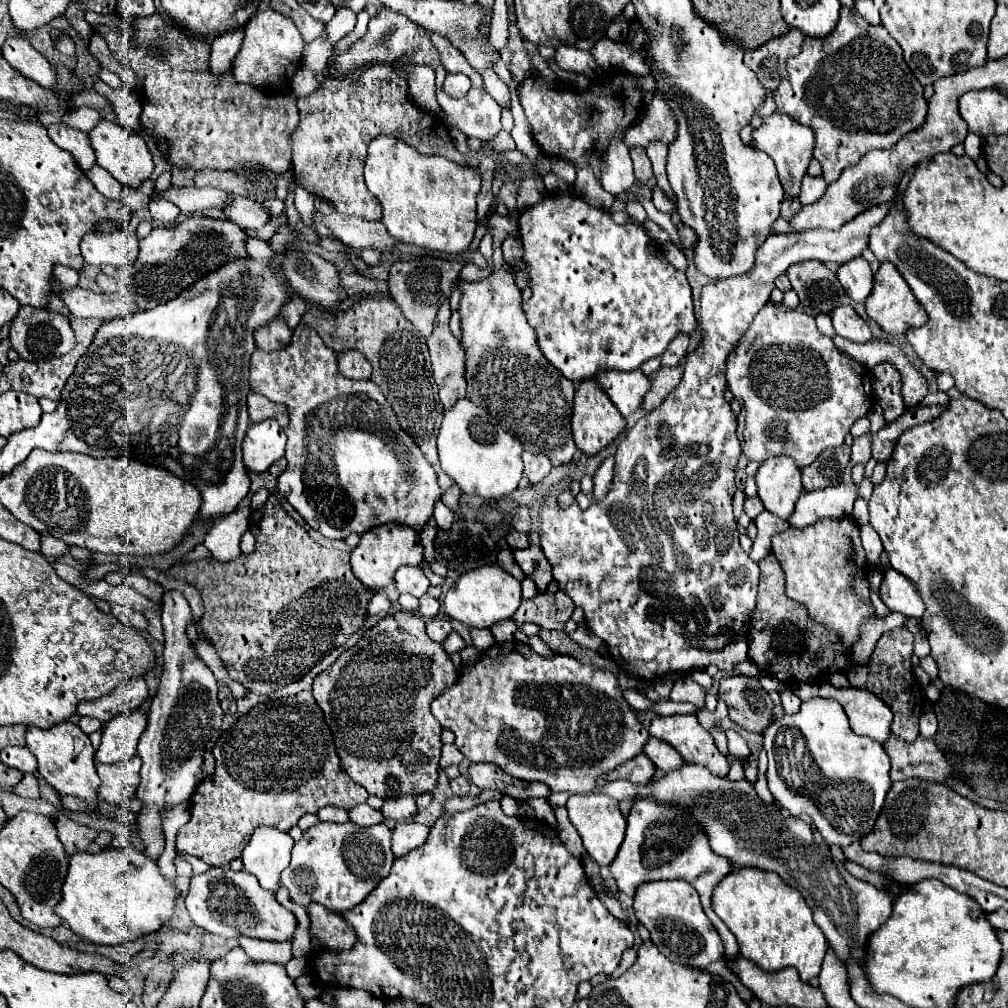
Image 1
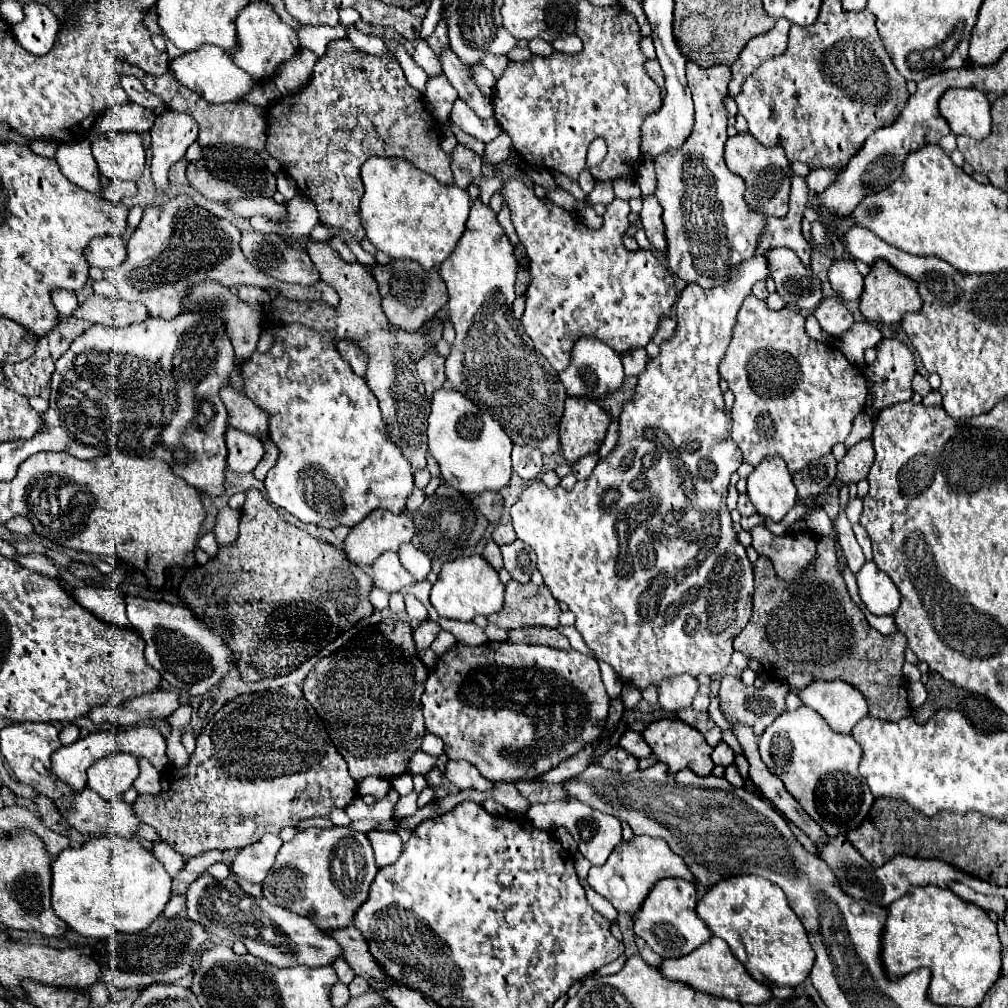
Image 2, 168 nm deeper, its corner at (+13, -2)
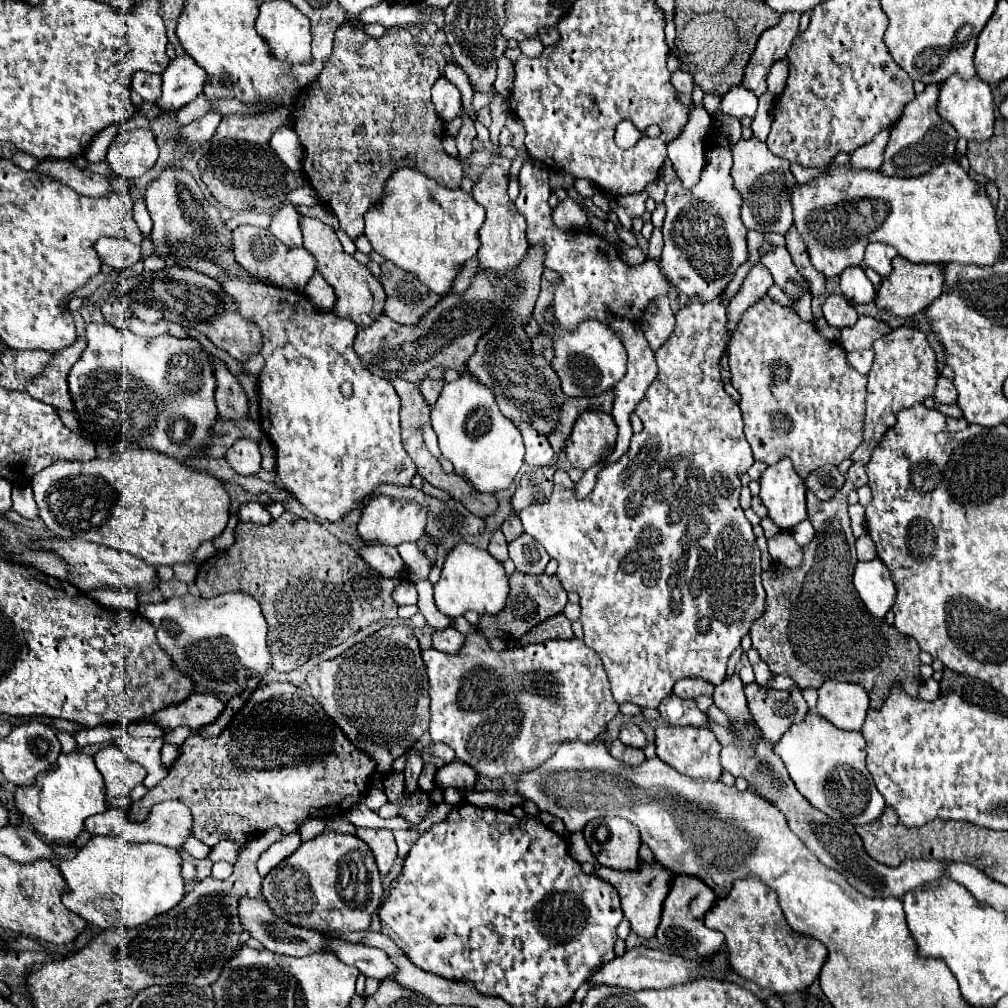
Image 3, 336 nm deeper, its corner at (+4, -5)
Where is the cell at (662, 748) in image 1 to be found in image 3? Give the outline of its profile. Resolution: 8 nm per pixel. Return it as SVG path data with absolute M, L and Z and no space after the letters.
M625 722L619 726L619 740L627 746L633 746L633 748L645 748L645 744L647 744L645 734L633 722Z

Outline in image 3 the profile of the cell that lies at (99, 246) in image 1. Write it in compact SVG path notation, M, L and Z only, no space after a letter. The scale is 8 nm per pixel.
M113 236L99 238L95 242L95 250L97 250L99 258L103 260L103 264L107 264L115 270L131 268L141 258L141 248L125 238L113 238Z

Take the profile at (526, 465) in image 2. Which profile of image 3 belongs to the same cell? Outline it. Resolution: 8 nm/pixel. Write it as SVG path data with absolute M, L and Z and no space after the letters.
M519 422L517 424L519 432L523 434L523 442L525 442L525 464L531 468L539 468L539 466L547 466L553 460L553 448L547 442L547 438L543 434L537 432L537 428L529 422Z

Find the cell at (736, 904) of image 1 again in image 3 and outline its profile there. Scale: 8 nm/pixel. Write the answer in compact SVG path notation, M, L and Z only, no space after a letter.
M759 878L737 880L727 898L721 898L705 914L705 926L723 932L729 966L739 976L777 994L797 992L811 986L827 958L827 948L819 940L805 938L789 928L777 906L777 894L773 894L773 890L769 890Z

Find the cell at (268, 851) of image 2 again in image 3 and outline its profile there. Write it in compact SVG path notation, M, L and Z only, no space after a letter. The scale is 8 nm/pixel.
M289 832L281 840L273 842L257 860L257 870L261 876L265 876L271 868L275 868L281 860L285 860L289 854L293 854L301 846L301 834Z

